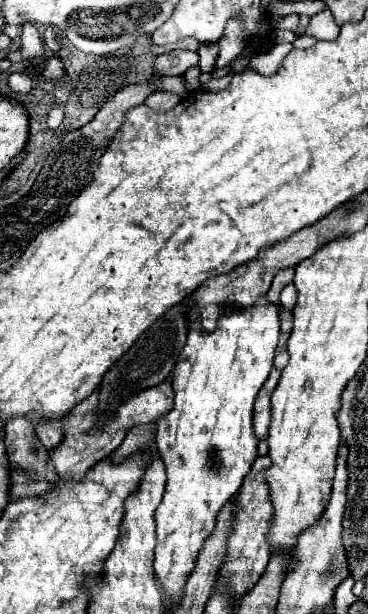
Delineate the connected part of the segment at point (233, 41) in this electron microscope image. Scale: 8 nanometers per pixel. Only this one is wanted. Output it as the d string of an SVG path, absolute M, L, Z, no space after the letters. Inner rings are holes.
M232 18L228 22L228 28L226 28L226 34L224 38L218 42L218 60L216 60L216 68L224 68L228 66L232 60L236 60L242 50L246 48L246 38L244 38L244 32L242 32L242 26L238 22L238 18Z

